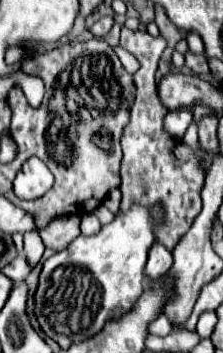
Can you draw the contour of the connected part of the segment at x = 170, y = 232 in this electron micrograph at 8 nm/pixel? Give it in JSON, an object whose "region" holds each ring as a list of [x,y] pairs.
{"region":[[[122,27],[120,47],[132,53],[140,61],[140,71],[134,75],[136,99],[130,109],[130,121],[122,131],[122,165],[120,165],[120,193],[122,205],[120,211],[128,211],[134,203],[154,205],[156,201],[164,201],[164,209],[168,209],[168,225],[160,229],[158,241],[166,245],[166,249],[174,249],[176,241],[188,231],[196,215],[200,213],[200,189],[204,185],[204,169],[202,161],[186,143],[168,135],[164,131],[164,115],[166,109],[156,93],[156,67],[158,59],[166,47],[164,37],[152,37],[142,31],[130,31]]]}

